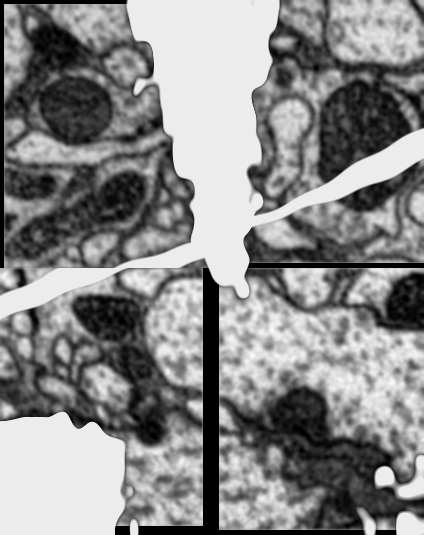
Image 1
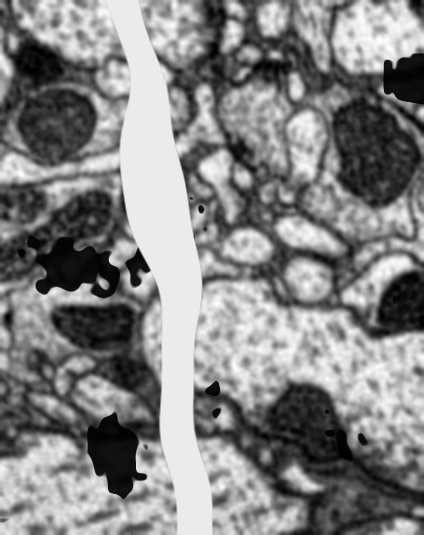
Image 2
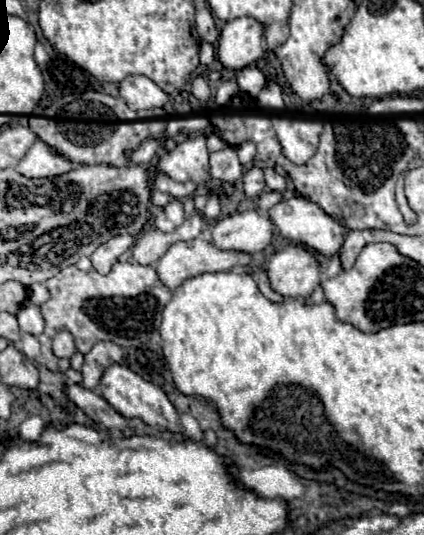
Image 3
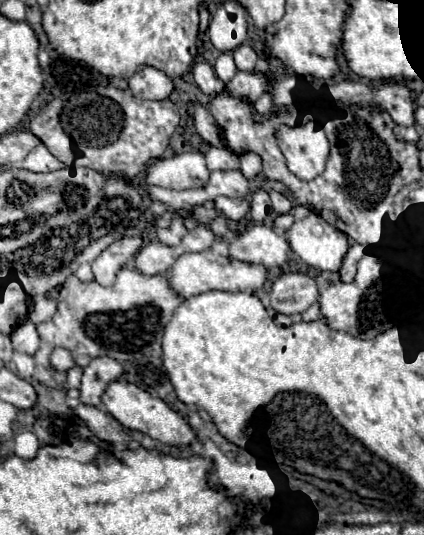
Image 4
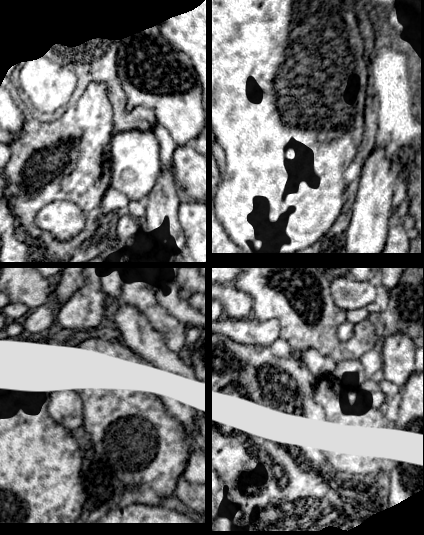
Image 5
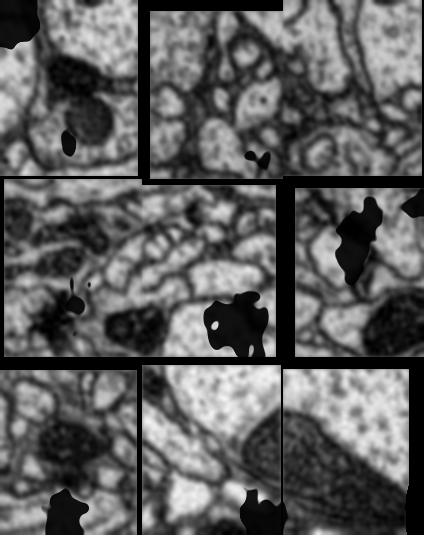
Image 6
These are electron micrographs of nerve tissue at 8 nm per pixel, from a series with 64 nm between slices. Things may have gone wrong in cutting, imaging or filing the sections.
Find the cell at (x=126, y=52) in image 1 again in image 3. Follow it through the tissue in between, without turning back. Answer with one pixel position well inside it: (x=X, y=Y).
(x=141, y=94)

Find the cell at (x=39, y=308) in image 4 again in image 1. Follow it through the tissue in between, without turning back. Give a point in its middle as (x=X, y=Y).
(x=8, y=277)

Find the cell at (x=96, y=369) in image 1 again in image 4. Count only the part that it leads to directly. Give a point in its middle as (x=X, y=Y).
(x=137, y=410)

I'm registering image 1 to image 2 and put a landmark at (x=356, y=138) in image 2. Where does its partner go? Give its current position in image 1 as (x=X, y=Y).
(x=347, y=128)

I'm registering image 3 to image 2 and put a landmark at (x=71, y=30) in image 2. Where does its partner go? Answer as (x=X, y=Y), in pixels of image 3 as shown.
(x=94, y=38)

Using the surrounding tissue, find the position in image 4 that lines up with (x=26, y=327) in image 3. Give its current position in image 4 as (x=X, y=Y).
(x=17, y=345)

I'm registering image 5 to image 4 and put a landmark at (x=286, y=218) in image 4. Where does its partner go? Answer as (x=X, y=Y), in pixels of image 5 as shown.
(x=133, y=215)

